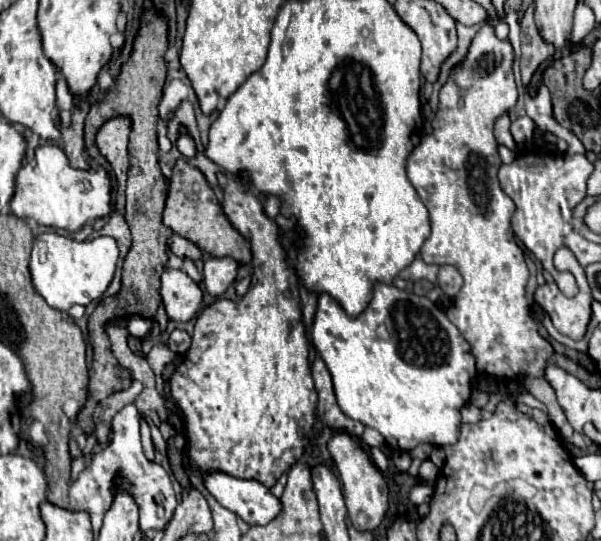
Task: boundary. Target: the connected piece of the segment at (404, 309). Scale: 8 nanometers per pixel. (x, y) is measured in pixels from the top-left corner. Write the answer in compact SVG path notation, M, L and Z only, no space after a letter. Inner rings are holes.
M377 282L367 308L353 318L321 292L311 340L317 352L323 352L339 408L379 430L391 448L413 450L421 442L435 446L457 442L459 410L469 402L475 358L461 332L429 298ZM385 328L389 338L379 336Z

